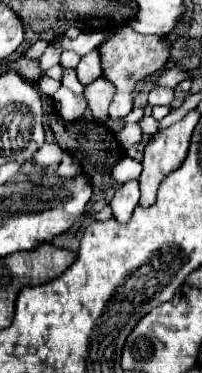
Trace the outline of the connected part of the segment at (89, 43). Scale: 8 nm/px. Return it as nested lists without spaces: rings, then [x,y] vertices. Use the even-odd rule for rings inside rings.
[[[82,32],[74,40],[68,38],[68,36],[62,36],[60,38],[60,44],[62,44],[62,50],[74,50],[76,54],[84,56],[90,50],[98,48],[98,44],[102,44],[104,40],[106,40],[106,34],[104,32]]]

